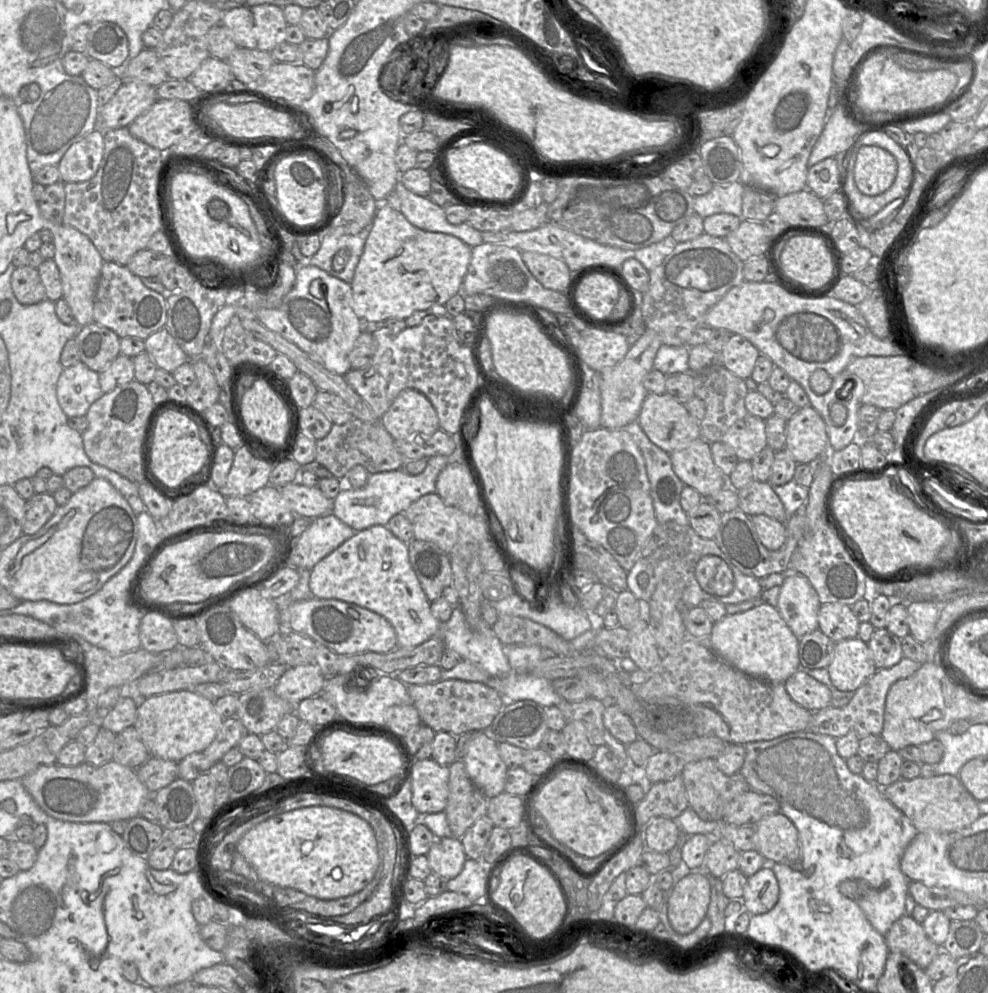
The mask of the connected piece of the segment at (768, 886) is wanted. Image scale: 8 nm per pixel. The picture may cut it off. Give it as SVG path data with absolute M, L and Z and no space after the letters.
M766 864L766 866L748 878L743 903L749 913L760 915L772 910L778 899L779 884L777 878L770 864Z

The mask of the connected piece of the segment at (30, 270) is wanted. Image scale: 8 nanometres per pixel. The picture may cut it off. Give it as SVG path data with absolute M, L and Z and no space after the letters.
M29 265L15 268L11 287L15 297L23 305L37 304L46 299L46 290L38 269Z

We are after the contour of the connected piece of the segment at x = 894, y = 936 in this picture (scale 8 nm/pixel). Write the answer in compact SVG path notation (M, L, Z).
M903 915L884 936L889 952L901 953L926 969L941 951L911 915Z

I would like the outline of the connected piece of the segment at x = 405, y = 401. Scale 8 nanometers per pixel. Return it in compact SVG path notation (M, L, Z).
M406 388L398 394L380 422L394 440L432 435L440 428L430 400L413 388Z

